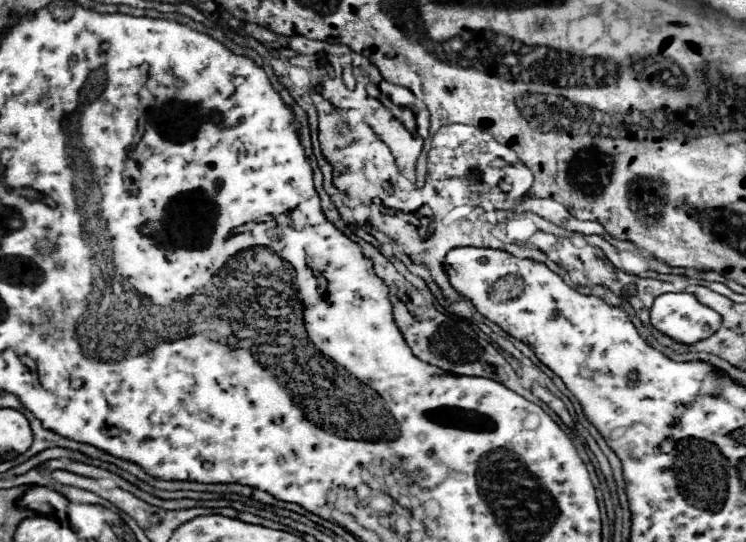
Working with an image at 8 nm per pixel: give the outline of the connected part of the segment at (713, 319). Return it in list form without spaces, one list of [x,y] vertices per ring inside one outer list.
[[[689,292],[661,294],[651,308],[651,322],[657,330],[677,342],[695,344],[719,330],[721,316],[701,304]]]

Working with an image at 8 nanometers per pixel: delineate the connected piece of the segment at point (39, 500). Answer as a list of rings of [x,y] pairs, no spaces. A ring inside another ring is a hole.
[[[33,486],[29,488],[19,500],[17,500],[19,506],[23,508],[29,508],[33,512],[41,512],[43,516],[47,516],[49,512],[55,514],[57,520],[65,520],[67,516],[67,498],[61,496],[59,492],[51,490],[51,488],[45,488],[45,486]]]

